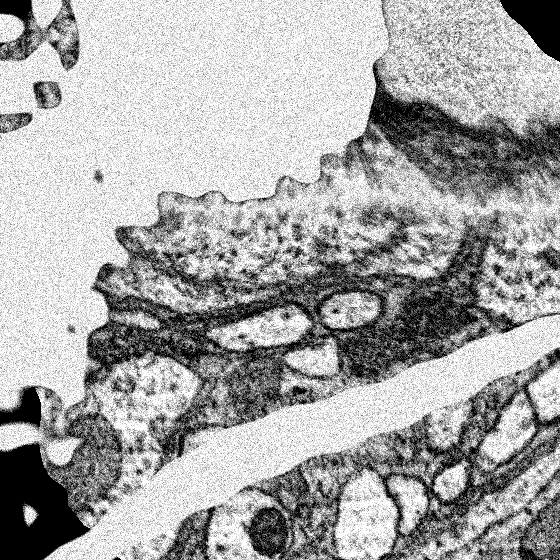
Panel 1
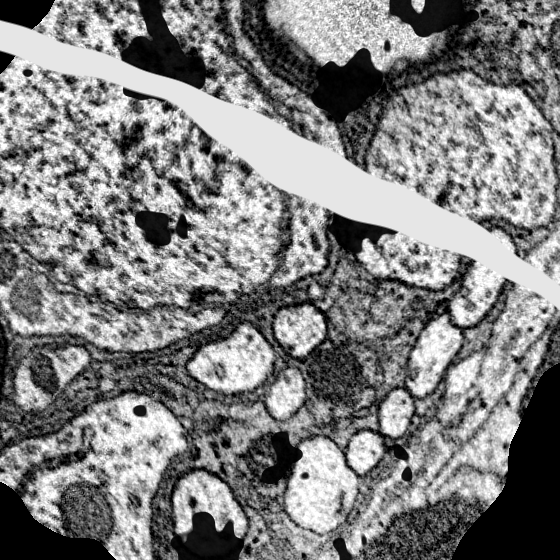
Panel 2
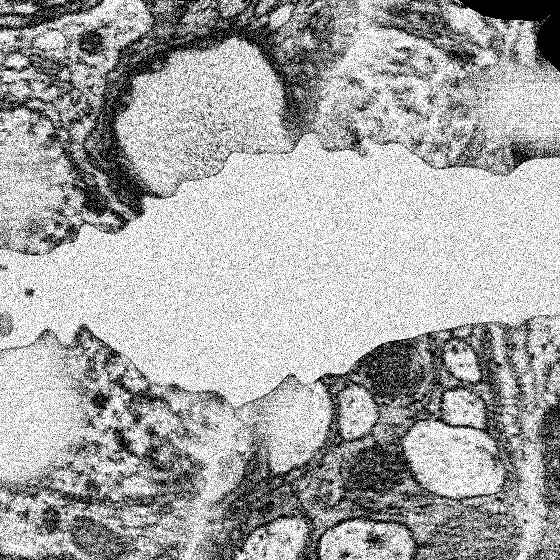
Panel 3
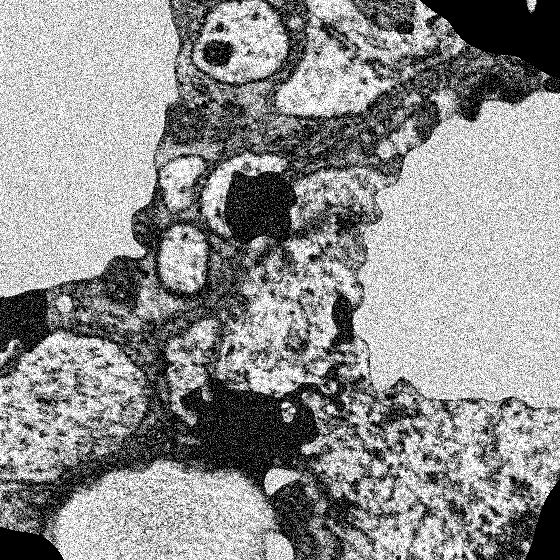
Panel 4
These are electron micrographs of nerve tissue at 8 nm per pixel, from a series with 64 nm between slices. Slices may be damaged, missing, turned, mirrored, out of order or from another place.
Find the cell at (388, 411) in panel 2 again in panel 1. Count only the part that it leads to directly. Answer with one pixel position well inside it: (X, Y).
(450, 483)

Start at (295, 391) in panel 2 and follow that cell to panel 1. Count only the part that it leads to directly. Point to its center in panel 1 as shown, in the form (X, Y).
(315, 358)

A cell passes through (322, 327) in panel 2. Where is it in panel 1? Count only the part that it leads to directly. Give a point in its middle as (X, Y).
(354, 307)

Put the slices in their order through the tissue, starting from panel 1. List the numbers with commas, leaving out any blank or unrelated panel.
1, 4, 3, 2

